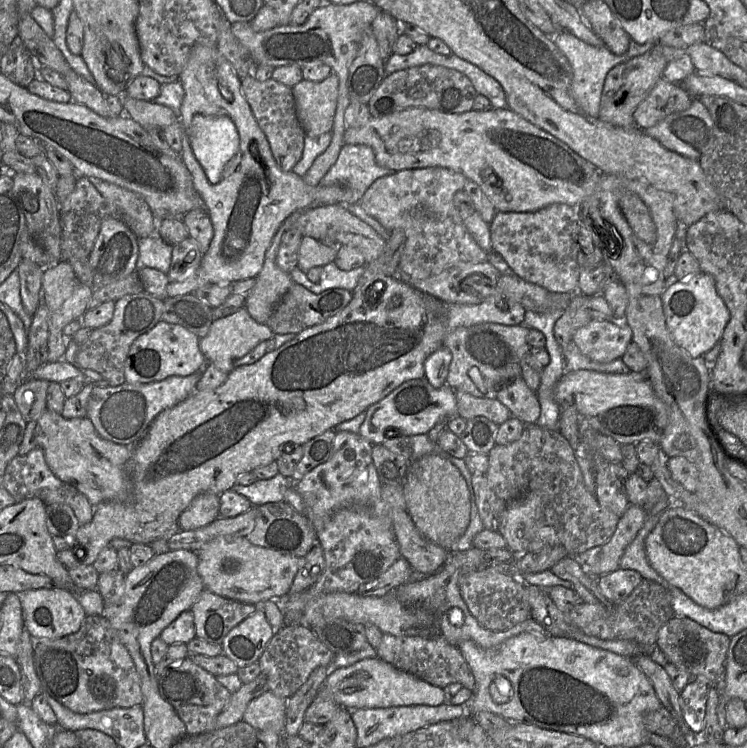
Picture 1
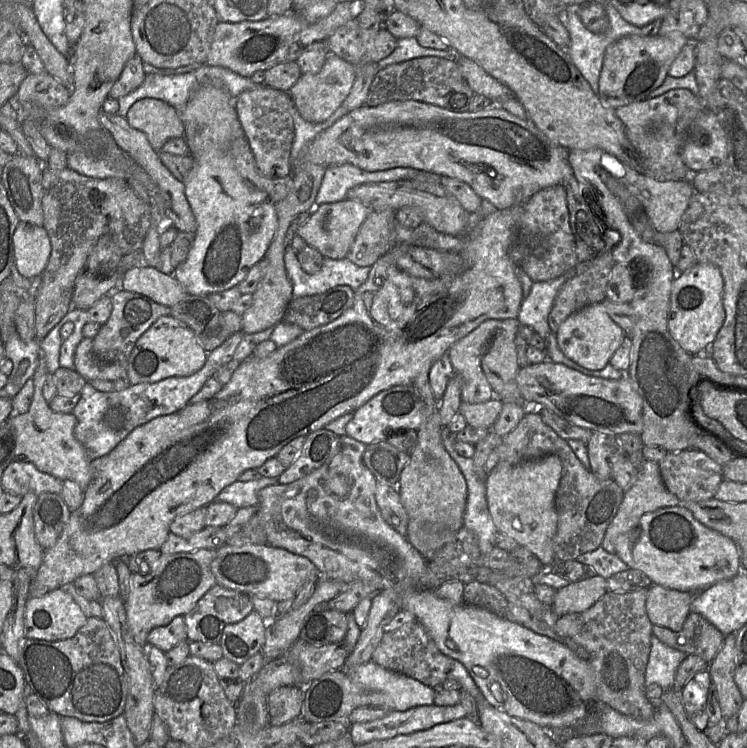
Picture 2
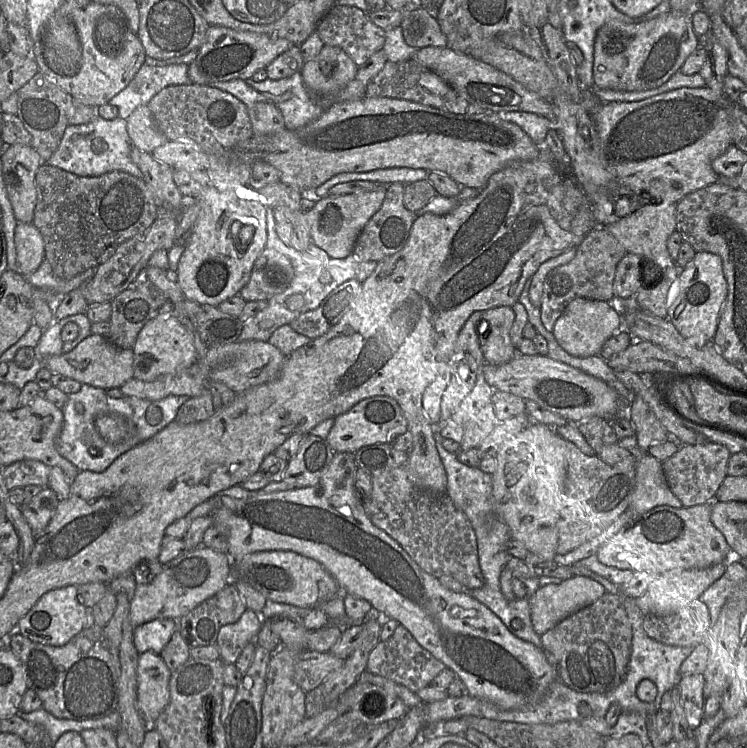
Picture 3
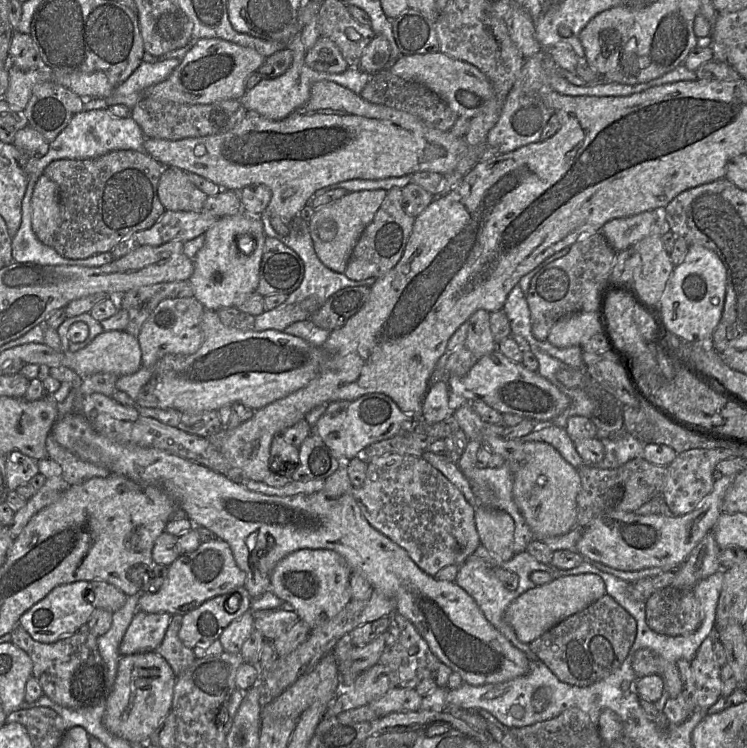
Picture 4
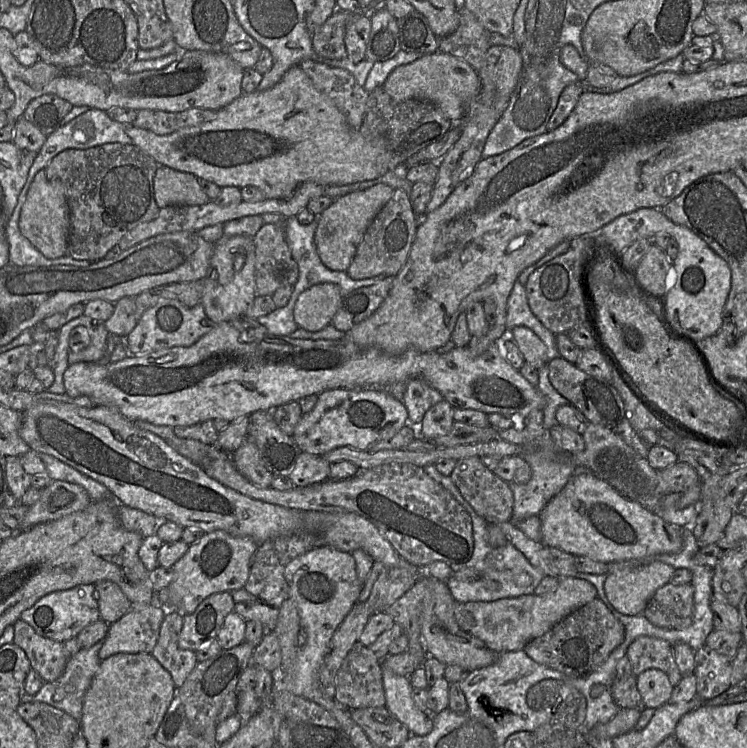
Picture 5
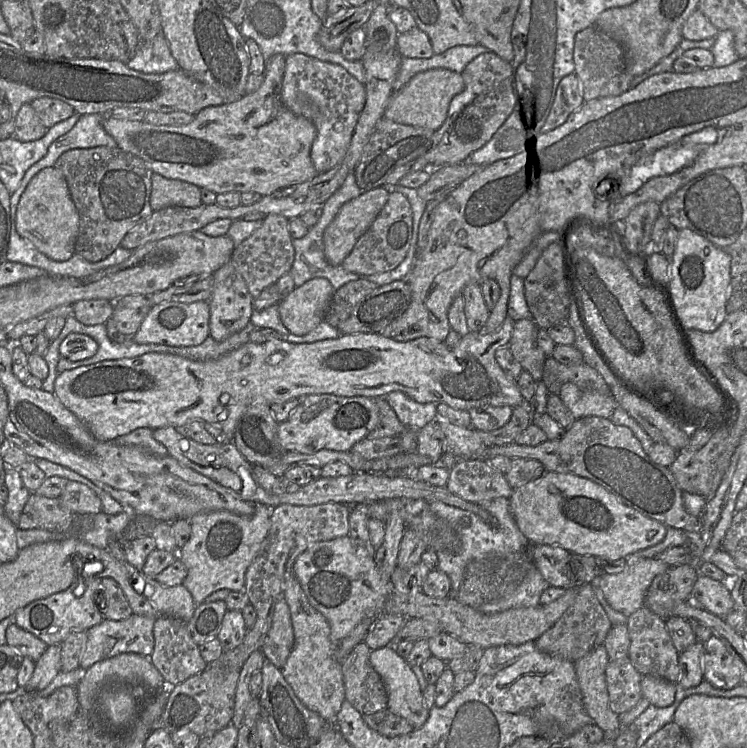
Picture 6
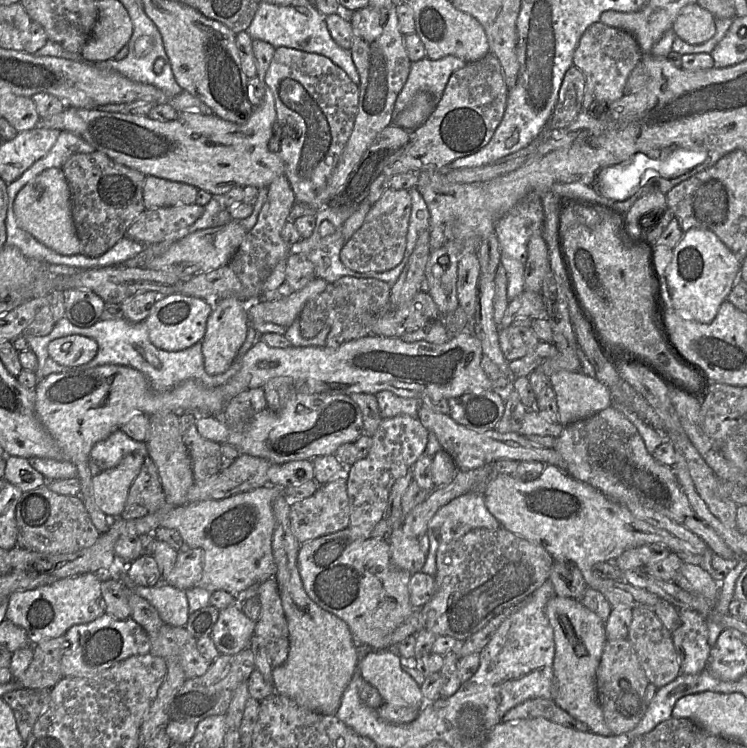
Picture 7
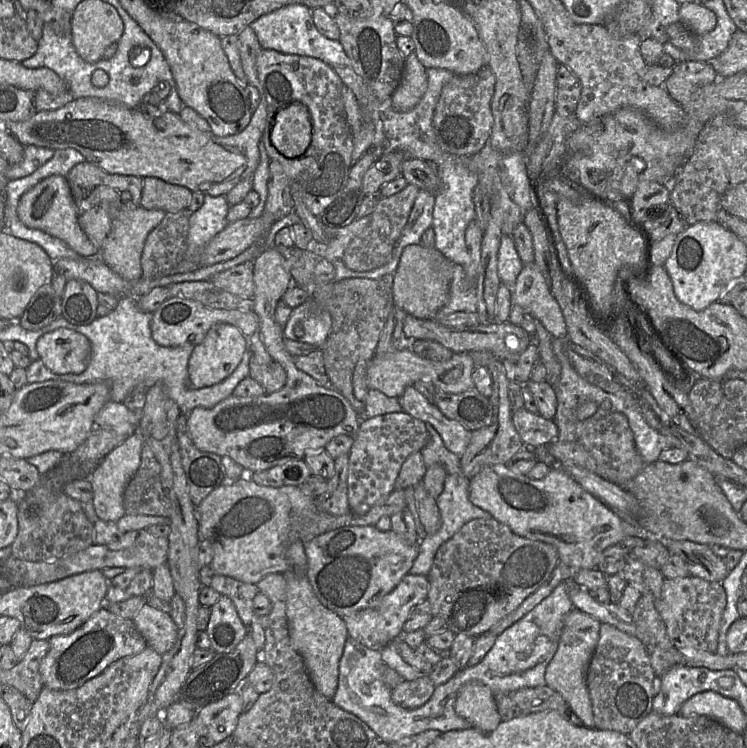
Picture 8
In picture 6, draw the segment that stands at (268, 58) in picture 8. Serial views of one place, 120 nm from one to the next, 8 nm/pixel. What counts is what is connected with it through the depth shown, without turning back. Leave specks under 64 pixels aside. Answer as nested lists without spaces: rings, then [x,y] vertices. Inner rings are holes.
[[[302,53],[286,56],[285,72],[282,81],[281,97],[286,107],[294,114],[309,119],[316,127],[317,134],[311,147],[311,159],[319,174],[328,172],[345,157],[355,126],[365,106],[366,91],[364,84],[348,73],[343,67]]]

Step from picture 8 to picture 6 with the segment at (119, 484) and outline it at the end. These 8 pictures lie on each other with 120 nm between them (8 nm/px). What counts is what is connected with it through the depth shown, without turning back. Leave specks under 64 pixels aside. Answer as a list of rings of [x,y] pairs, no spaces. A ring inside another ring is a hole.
[[[68,480],[58,497],[63,507],[81,516],[89,516],[102,511],[98,495],[88,485]]]

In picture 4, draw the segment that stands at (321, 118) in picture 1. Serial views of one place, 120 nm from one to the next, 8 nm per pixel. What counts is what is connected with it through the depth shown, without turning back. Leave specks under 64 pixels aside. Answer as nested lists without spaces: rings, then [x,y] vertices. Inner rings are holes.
[[[322,36],[307,51],[305,63],[317,72],[331,74],[342,73],[349,67],[338,46],[329,38]]]

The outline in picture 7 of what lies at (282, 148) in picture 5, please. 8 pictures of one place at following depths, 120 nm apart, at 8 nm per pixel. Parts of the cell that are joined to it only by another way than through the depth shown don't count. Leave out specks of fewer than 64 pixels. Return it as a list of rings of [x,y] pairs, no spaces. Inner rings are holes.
[[[254,39],[252,48],[263,98],[243,124],[223,120],[214,114],[195,112],[178,112],[176,120],[158,121],[147,116],[68,107],[59,114],[42,119],[39,126],[71,132],[86,141],[95,151],[102,152],[114,162],[137,170],[145,176],[189,184],[211,193],[214,197],[237,186],[267,188],[275,178],[284,175],[282,158],[268,147],[273,136],[276,108],[265,76],[275,47]]]

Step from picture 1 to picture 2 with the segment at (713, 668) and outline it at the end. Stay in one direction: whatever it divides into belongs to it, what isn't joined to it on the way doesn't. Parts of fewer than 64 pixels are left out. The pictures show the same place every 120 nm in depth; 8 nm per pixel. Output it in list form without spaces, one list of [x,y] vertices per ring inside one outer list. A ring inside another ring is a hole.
[[[690,612],[681,630],[653,625],[653,635],[665,645],[686,655],[697,655],[707,663],[715,658],[724,642],[724,635],[700,614]]]

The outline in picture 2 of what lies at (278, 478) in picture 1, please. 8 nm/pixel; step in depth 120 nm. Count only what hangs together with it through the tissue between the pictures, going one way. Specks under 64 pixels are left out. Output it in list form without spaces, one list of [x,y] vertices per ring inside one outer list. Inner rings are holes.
[[[260,477],[257,480],[241,482],[236,480],[224,488],[216,500],[235,507],[244,508],[258,505],[258,494],[261,489],[278,483],[278,478]]]

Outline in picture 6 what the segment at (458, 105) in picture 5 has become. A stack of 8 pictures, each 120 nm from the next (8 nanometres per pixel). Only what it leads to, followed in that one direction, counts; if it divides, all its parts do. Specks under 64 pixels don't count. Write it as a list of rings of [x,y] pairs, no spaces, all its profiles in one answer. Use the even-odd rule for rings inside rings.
[[[445,68],[420,72],[413,76],[400,90],[393,93],[384,117],[396,123],[435,131],[444,123],[451,100],[461,93],[463,89],[464,80],[461,73]]]

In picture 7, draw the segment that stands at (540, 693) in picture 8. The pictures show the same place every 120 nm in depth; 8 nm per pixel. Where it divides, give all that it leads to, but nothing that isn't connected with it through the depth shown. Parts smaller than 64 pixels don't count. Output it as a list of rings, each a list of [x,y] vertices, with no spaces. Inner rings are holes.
[[[552,698],[528,699],[506,712],[502,722],[542,717],[567,728],[590,732],[588,726],[560,708]]]

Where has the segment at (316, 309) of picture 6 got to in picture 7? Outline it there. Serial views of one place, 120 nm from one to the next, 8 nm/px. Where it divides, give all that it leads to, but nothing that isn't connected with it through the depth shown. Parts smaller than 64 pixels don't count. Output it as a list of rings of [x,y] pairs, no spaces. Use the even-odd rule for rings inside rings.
[[[319,277],[311,280],[304,288],[294,291],[288,297],[274,301],[252,301],[247,304],[248,328],[255,324],[271,322],[288,328],[292,325],[305,304],[321,294],[327,282]]]

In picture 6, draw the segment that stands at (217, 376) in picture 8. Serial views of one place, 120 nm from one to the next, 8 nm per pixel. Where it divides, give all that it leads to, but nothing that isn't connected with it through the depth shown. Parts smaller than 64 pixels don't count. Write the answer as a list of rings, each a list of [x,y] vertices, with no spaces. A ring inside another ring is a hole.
[[[231,261],[212,275],[214,283],[208,300],[209,334],[216,341],[223,341],[243,330],[250,322],[253,298],[245,280]]]

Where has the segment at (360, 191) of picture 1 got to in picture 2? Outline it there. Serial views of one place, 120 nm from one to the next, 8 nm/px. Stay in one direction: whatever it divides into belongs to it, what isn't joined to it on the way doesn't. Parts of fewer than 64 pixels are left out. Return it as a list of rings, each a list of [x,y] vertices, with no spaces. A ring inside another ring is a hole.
[[[352,164],[327,167],[318,190],[315,206],[335,203],[347,199],[348,191],[358,185],[399,180],[412,180],[420,170],[414,168],[392,168],[384,171],[368,172]]]

